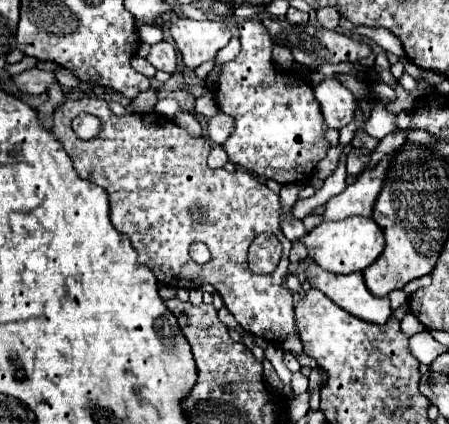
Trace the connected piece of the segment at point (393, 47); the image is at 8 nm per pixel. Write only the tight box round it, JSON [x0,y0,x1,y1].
[352,26,406,57]

